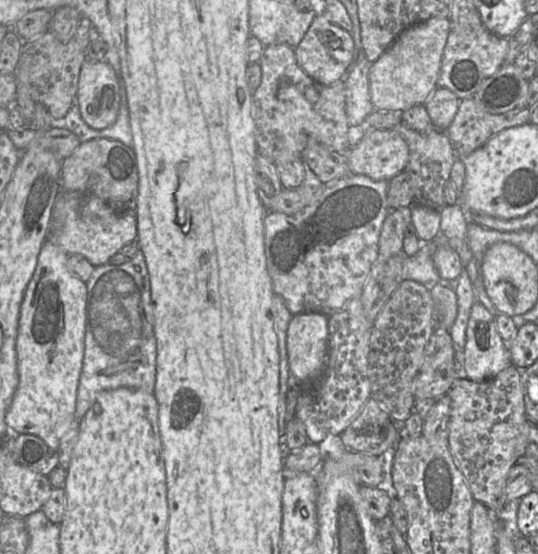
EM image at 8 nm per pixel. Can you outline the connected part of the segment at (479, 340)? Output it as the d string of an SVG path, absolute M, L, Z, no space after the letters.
M475 301L466 329L464 377L482 381L511 365L508 344L497 330L495 317Z

